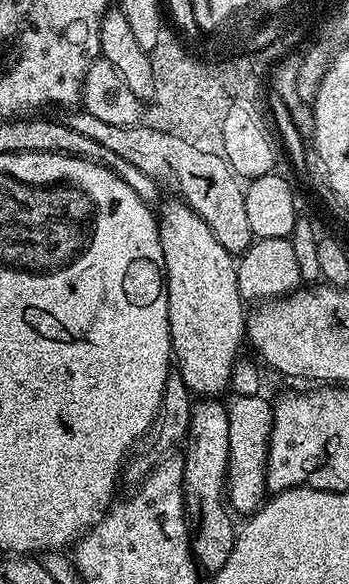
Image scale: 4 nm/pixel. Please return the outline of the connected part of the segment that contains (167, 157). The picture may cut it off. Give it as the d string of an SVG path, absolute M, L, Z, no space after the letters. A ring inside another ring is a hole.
M78 107L70 112L74 111L75 113L64 117L65 124L71 125L76 131L80 131L80 135L85 135L88 139L96 139L96 143L120 155L122 159L132 163L132 167L140 167L140 171L144 171L149 177L155 179L170 177L171 183L178 188L177 196L191 205L196 215L200 215L200 219L208 223L208 227L212 227L212 235L216 235L218 242L229 253L235 255L245 253L252 240L248 227L248 210L244 208L246 191L243 182L231 169L225 157L208 151L199 151L189 143L184 143L184 139L176 139L176 135L165 133L153 124L150 126L146 125L147 123L139 123L118 127L96 119L96 115L87 113L85 108Z

